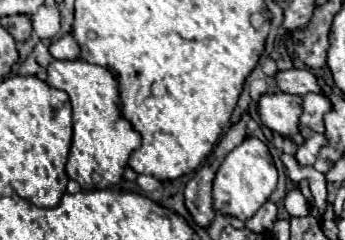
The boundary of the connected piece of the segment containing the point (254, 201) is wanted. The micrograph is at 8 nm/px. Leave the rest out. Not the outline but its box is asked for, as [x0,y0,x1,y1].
[213,137,277,221]

